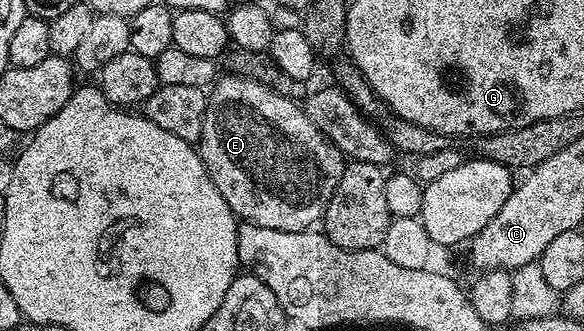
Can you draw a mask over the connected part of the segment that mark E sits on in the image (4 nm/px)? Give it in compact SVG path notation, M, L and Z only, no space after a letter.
M222 76L208 90L199 142L201 162L241 221L303 233L322 220L347 158L311 123L298 102L251 79Z

